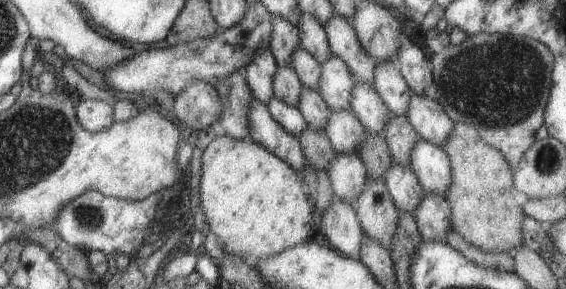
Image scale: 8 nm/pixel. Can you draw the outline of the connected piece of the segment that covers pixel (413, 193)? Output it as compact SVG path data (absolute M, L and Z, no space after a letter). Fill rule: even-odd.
M392 162L384 171L383 182L399 212L412 214L425 194L409 165Z

